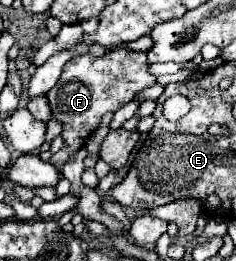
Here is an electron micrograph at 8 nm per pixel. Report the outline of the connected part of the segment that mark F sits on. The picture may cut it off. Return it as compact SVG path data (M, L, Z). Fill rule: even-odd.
M115 49L115 51L109 51L109 53L107 53L105 57L101 57L101 59L91 57L91 55L81 55L81 57L69 59L69 61L65 63L65 69L63 69L63 73L61 73L61 77L59 77L59 81L57 81L57 85L55 85L53 89L49 89L49 93L47 93L47 103L49 103L49 107L51 107L51 117L53 117L55 121L61 121L61 125L63 125L63 131L61 131L63 149L61 149L59 153L52 154L51 159L49 159L49 163L55 165L59 173L63 171L63 165L65 165L65 163L73 157L73 153L77 151L77 139L89 137L89 135L97 129L97 125L99 125L103 113L107 113L107 111L113 111L113 113L115 113L119 107L123 107L125 103L129 103L135 93L139 93L141 89L151 87L151 85L155 83L155 77L149 75L149 71L147 71L147 69L149 69L149 63L147 63L147 55L145 55L145 53L135 53L135 51L129 51L129 49ZM115 51L123 51L123 65L121 65L121 67L119 67L119 65L113 67L113 65L109 63L109 55L115 53Z

